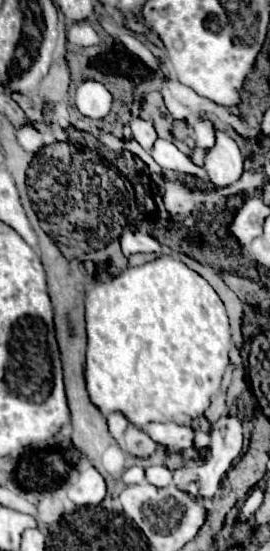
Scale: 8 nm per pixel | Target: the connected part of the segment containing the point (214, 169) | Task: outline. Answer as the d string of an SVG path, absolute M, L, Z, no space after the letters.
M219 130L219 140L215 142L215 148L207 154L205 170L209 180L219 188L231 186L243 174L243 156L237 144L223 130Z

